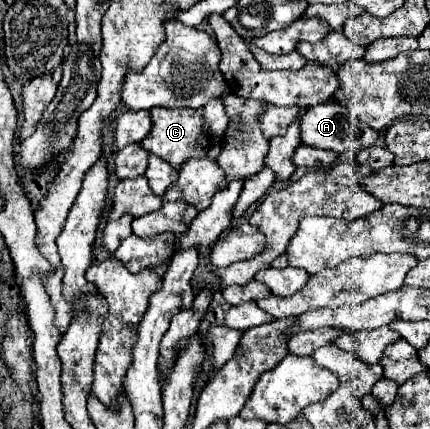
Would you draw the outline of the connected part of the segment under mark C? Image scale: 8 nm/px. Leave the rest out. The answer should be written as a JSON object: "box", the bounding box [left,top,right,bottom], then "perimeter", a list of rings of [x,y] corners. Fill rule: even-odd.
{"box":[141,108,213,170],"perimeter":[[[151,108],[149,112],[151,112],[153,128],[151,128],[149,136],[141,142],[141,146],[147,152],[163,158],[175,170],[179,170],[183,166],[183,162],[187,162],[189,158],[207,156],[207,150],[209,150],[213,140],[211,140],[211,134],[207,130],[207,124],[203,120],[203,112],[201,110],[191,110],[191,108],[179,108],[179,110]]]}

